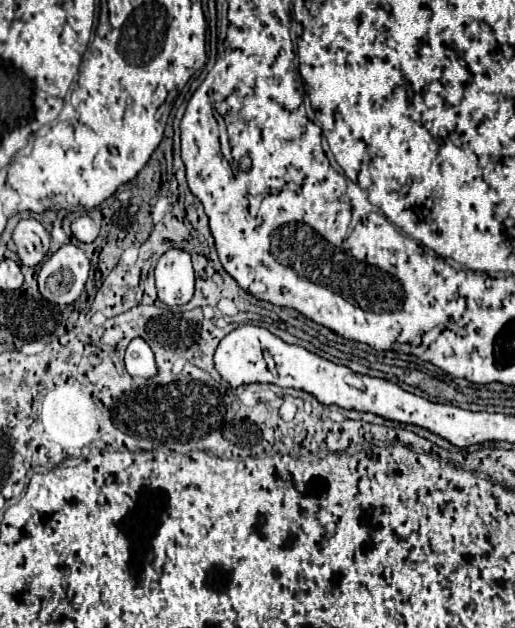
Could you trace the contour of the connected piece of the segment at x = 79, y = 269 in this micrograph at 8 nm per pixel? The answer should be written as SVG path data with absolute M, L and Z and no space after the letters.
M65 244L39 270L39 292L53 304L71 304L79 298L89 276L89 258L79 246Z

